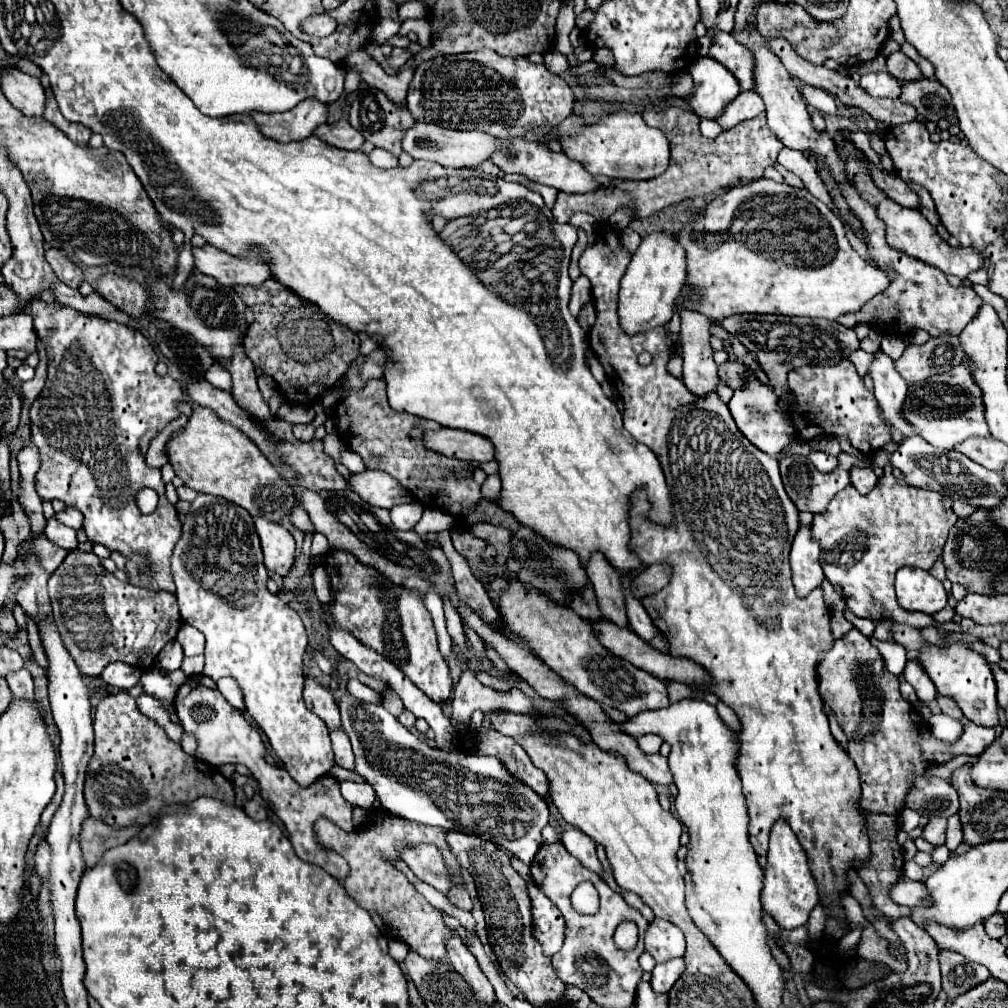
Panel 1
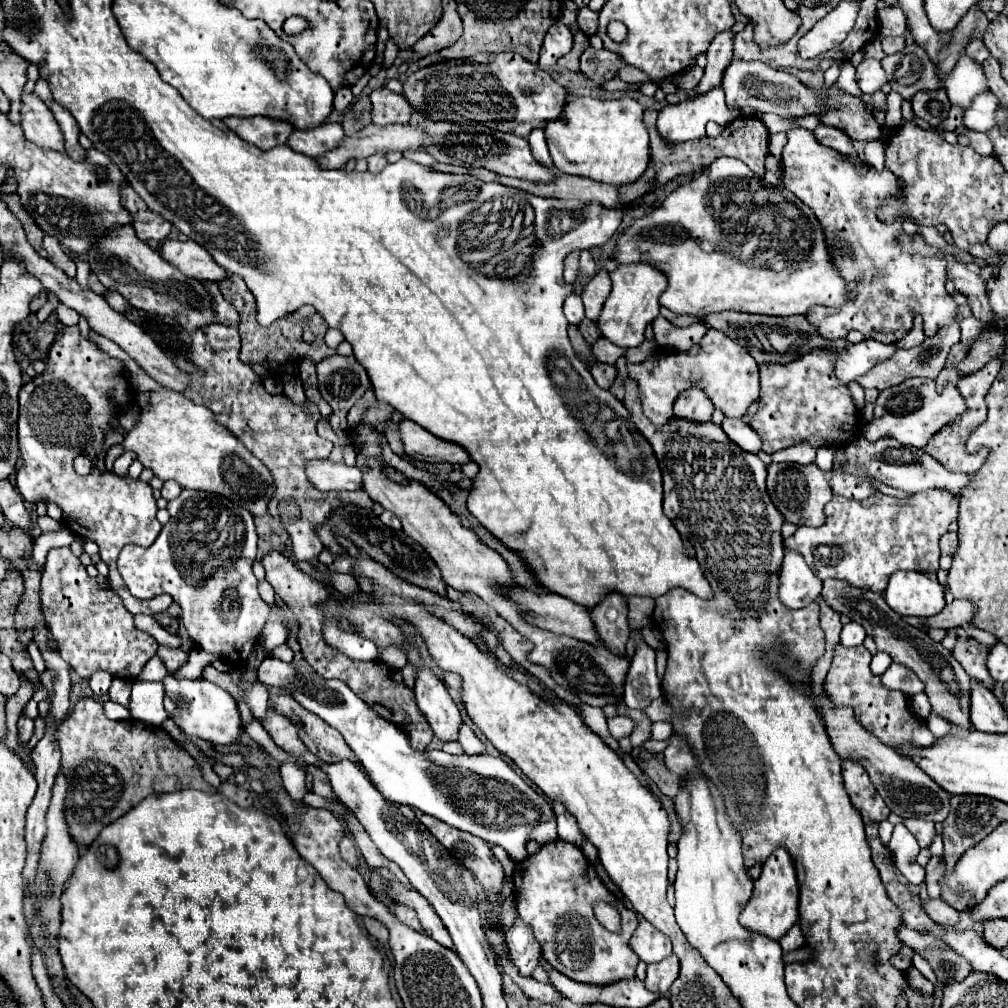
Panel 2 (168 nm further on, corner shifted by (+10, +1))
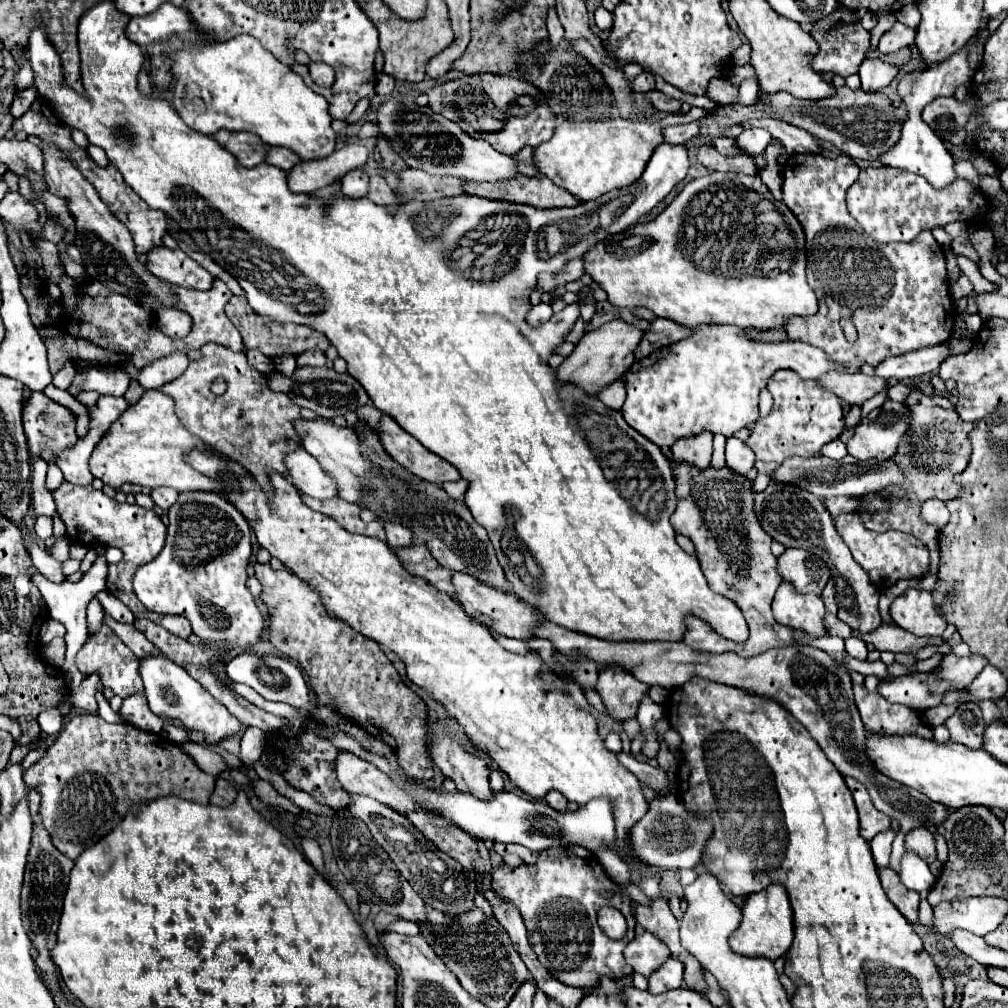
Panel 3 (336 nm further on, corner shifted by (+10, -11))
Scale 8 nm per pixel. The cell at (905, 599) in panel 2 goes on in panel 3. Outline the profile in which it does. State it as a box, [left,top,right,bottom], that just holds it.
[890,588,946,636]

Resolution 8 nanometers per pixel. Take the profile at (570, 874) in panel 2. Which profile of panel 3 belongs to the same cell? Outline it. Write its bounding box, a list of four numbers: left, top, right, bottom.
[490,846,634,988]

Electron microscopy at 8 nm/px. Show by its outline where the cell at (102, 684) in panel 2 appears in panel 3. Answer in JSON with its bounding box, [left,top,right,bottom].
[70,676,100,714]

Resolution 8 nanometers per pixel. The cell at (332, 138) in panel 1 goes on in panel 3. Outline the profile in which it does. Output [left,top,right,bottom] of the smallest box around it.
[266,148,300,172]

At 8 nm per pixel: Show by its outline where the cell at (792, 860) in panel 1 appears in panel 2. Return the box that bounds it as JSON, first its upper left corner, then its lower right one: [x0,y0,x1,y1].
[740,846,798,940]

